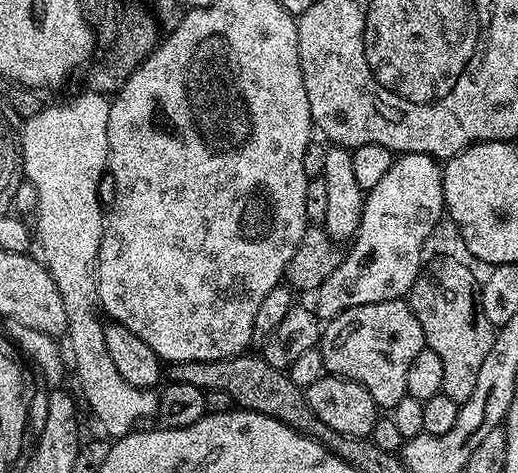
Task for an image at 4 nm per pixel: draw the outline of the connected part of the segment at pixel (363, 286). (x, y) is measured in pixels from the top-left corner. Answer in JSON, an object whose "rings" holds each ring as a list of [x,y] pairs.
{"rings":[[[416,152],[396,155],[381,182],[377,182],[377,186],[366,193],[361,226],[354,240],[350,241],[343,263],[314,292],[315,315],[320,321],[326,322],[353,306],[406,297],[421,271],[419,255],[431,231],[444,216],[443,170],[440,161]]]}

